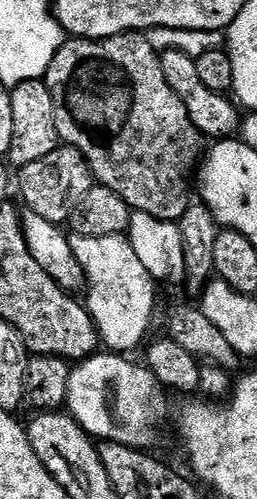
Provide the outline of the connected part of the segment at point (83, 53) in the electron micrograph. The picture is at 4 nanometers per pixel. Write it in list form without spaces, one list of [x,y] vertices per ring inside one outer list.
[[[135,31],[98,41],[67,40],[56,51],[44,80],[52,95],[58,136],[84,155],[93,180],[108,187],[108,191],[116,191],[133,212],[177,223],[192,204],[190,185],[192,189],[192,174],[204,157],[204,138],[196,123],[192,123],[188,107],[180,103],[180,95],[168,87],[168,79],[164,79],[160,68],[160,54],[146,36]]]

